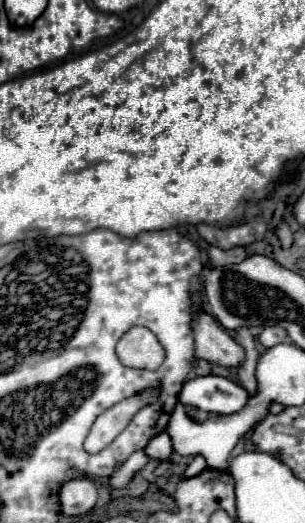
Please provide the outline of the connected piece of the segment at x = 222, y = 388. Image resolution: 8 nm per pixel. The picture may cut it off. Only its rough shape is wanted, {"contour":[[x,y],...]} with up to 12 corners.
{"contour":[[217,375],[185,381],[179,403],[231,415],[247,405],[241,385]]}

